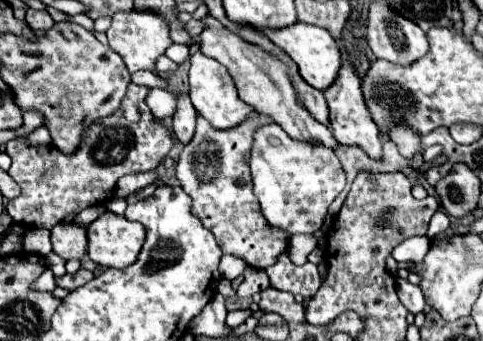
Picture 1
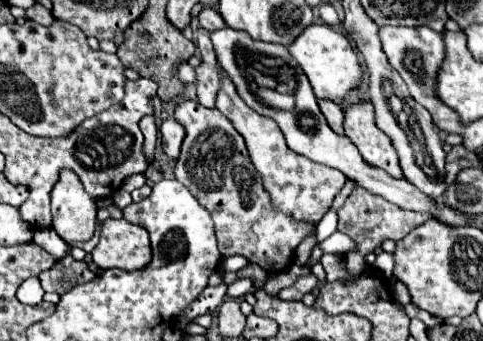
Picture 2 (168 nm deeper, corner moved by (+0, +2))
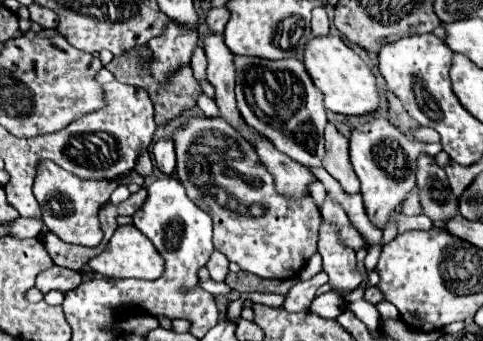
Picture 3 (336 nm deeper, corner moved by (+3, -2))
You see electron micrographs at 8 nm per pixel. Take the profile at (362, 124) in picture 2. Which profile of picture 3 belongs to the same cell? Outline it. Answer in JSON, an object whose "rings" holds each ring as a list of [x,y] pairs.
{"rings":[[[378,118],[372,122],[366,122],[358,126],[350,136],[350,160],[356,170],[356,176],[362,184],[362,202],[364,210],[370,218],[370,222],[384,230],[388,224],[390,214],[400,206],[408,194],[416,188],[416,166],[418,156],[436,156],[442,150],[440,144],[420,144],[408,140],[394,124],[390,124],[386,118]]]}

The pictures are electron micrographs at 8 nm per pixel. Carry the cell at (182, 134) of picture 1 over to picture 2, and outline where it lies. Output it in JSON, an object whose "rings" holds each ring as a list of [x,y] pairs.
{"rings":[[[167,118],[161,124],[159,132],[163,136],[163,150],[165,150],[165,154],[175,160],[179,156],[179,150],[181,150],[183,138],[185,138],[185,128],[181,124],[177,124],[175,118]]]}

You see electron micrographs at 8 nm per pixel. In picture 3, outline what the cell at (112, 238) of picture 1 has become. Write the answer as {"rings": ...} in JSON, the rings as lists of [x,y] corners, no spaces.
{"rings":[[[120,226],[110,238],[106,250],[92,258],[88,266],[106,276],[106,278],[138,278],[138,280],[156,280],[164,272],[164,258],[158,256],[154,244],[136,228],[136,226]]]}

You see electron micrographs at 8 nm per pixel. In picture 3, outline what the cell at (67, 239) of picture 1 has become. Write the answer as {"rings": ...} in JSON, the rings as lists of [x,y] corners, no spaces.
{"rings":[[[42,160],[34,180],[34,196],[42,208],[42,218],[50,232],[68,244],[94,248],[102,242],[98,210],[110,200],[110,194],[116,186],[116,180],[80,180],[78,176],[62,170],[52,160]]]}

